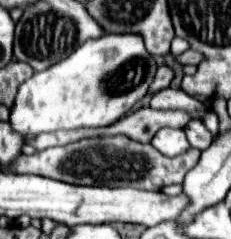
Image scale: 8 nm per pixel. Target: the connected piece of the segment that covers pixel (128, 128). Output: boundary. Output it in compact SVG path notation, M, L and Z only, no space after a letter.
M142 107L104 129L72 129L72 131L42 133L42 135L48 135L52 139L50 147L68 145L68 143L80 141L84 137L110 137L110 135L126 135L138 143L150 143L160 127L184 129L190 119L192 119L190 113L182 111L182 109L156 111L152 107Z

